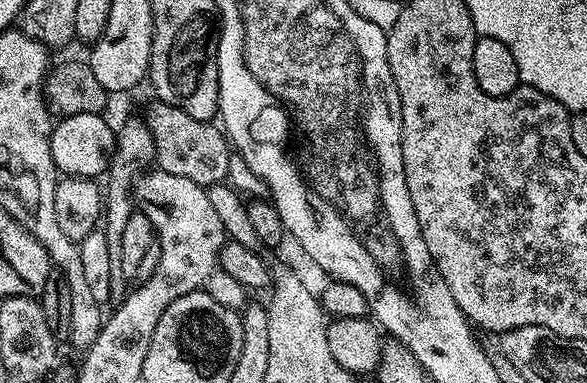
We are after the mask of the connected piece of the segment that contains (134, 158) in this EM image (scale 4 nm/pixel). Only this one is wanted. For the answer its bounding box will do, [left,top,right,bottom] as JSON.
[104,119,155,302]

